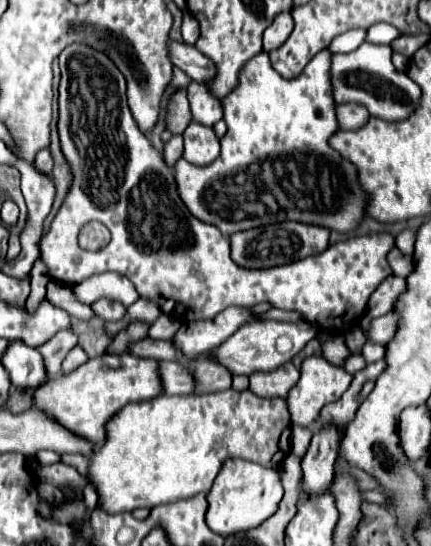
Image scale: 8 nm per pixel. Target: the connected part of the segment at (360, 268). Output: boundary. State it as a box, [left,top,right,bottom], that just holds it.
[42,43,394,333]

